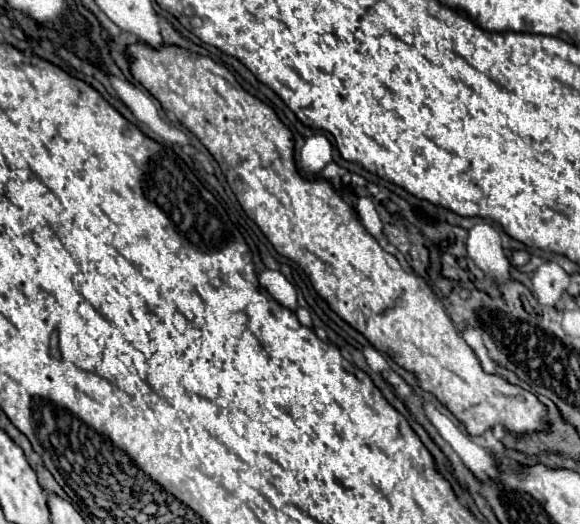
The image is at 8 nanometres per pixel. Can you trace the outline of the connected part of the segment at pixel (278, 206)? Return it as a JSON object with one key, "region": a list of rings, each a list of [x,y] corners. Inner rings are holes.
{"region":[[[133,44],[127,52],[133,58],[133,78],[141,82],[165,110],[173,112],[179,122],[213,154],[241,208],[261,228],[273,248],[305,270],[317,294],[327,300],[335,314],[357,328],[379,352],[391,356],[403,370],[415,374],[417,384],[425,392],[433,394],[459,422],[463,422],[469,436],[481,436],[495,426],[503,426],[515,436],[549,430],[549,424],[545,422],[547,406],[539,402],[533,392],[523,390],[521,386],[511,384],[497,374],[487,374],[481,368],[475,352],[461,338],[459,330],[427,282],[417,274],[405,272],[399,260],[379,246],[379,242],[357,220],[353,208],[341,200],[329,182],[305,180],[297,172],[293,160],[293,134],[277,118],[273,108],[245,92],[225,66],[213,62],[207,56],[191,54],[179,46],[151,48],[147,44]]]}

